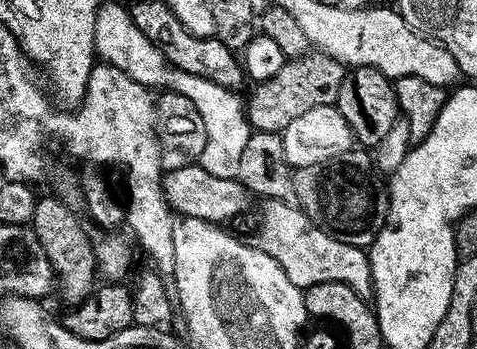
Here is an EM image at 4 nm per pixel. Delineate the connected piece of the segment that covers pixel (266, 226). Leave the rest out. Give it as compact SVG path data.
M265 199L261 204L258 238L254 245L276 260L290 284L303 290L313 284L342 283L359 296L371 291L369 255L363 247L360 249L351 241L328 237L301 207L285 199Z

